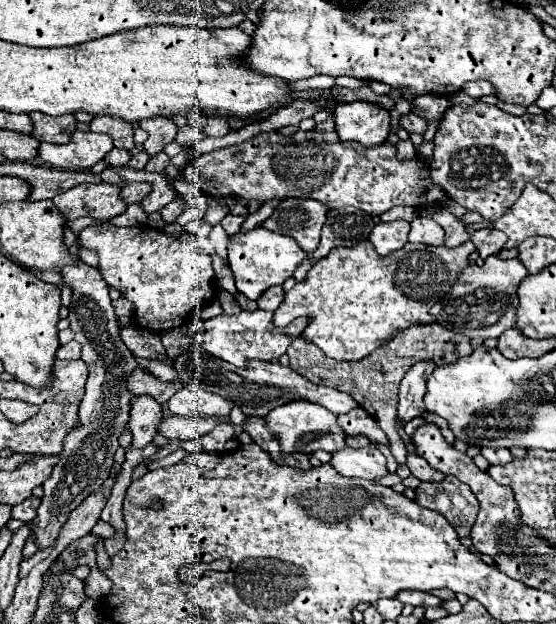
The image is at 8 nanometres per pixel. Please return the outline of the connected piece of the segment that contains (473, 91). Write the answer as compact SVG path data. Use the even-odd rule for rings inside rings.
M468 82L462 90L472 98L480 98L484 94L492 94L494 92L494 88L490 88L488 82Z

